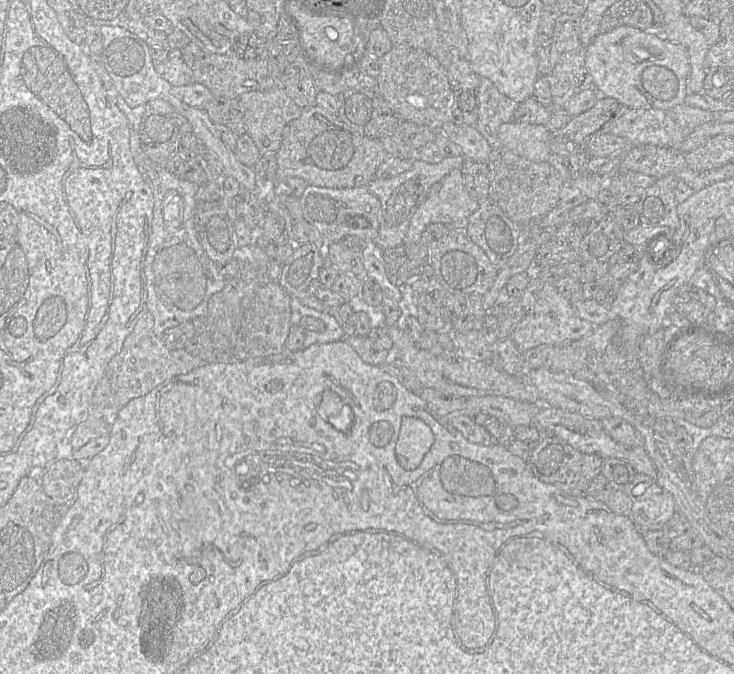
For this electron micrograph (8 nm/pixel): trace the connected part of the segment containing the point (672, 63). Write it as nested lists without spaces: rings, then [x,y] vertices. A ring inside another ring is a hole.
[[[620,26],[599,34],[586,48],[586,70],[591,85],[597,91],[597,100],[614,98],[624,108],[661,109],[683,104],[687,96],[686,81],[690,71],[689,54],[683,45],[667,40],[657,31],[643,31],[630,26]]]

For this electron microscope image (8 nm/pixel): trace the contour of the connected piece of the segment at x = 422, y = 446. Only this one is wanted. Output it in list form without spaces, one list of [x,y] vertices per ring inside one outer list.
[[[405,417],[402,419],[399,435],[395,445],[397,461],[407,462],[407,456],[422,456],[422,461],[428,454],[434,440],[432,429],[421,419]]]

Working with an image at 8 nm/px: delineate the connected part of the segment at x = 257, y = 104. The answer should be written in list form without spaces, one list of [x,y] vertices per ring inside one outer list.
[[[283,88],[250,91],[242,94],[238,100],[242,108],[246,133],[257,146],[260,154],[277,153],[285,126],[301,115],[302,108],[288,96]]]

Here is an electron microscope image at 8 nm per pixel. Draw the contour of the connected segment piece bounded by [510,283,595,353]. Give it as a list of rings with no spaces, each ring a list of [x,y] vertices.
[[[543,283],[537,301],[515,326],[510,338],[523,353],[539,345],[560,345],[578,340],[589,334],[594,327],[576,314],[570,301],[562,296],[553,284]]]

